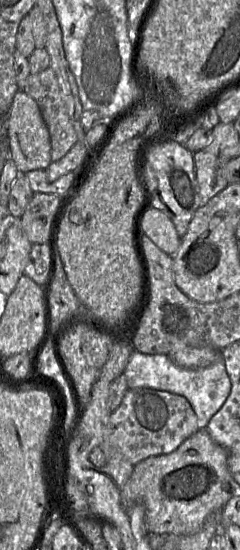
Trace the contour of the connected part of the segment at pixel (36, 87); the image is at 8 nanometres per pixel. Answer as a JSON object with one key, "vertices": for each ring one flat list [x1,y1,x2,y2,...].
{"vertices":[[51,67,30,74,22,88,38,104,51,139,52,162,62,159,77,143,57,77]]}

